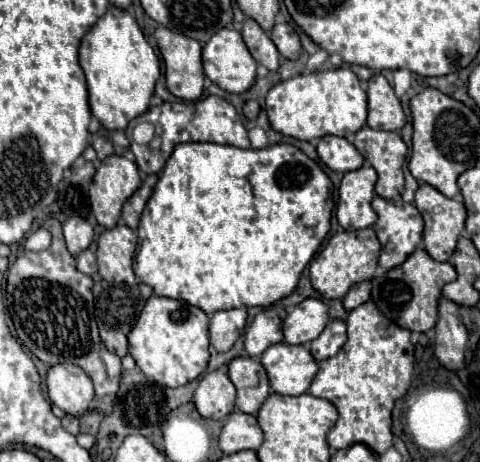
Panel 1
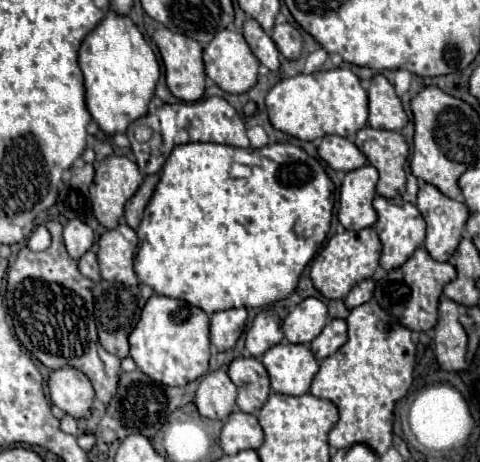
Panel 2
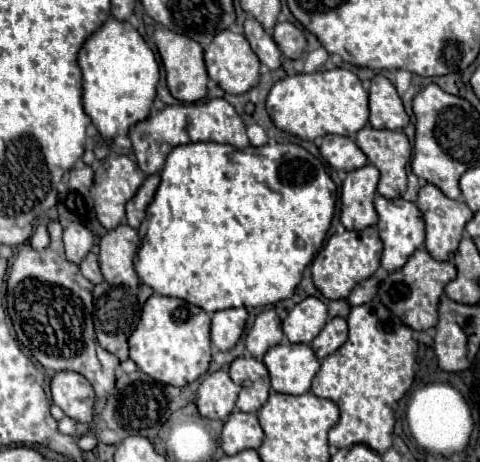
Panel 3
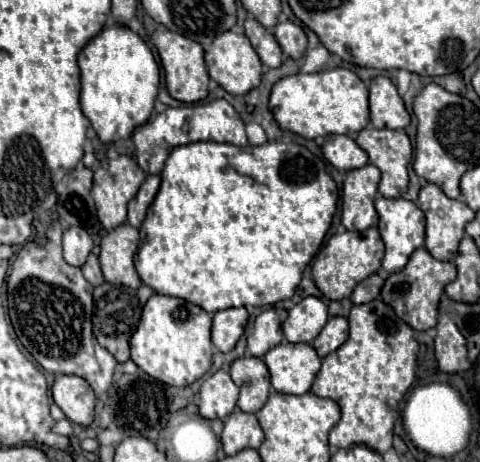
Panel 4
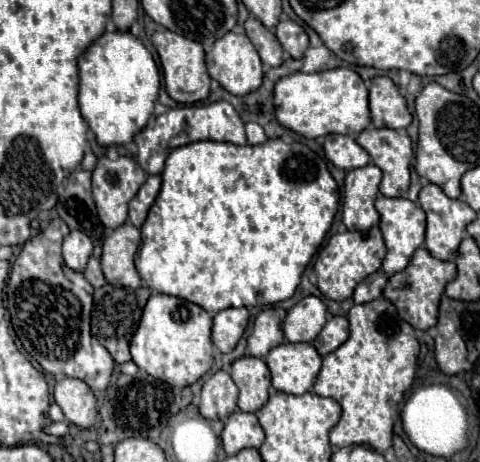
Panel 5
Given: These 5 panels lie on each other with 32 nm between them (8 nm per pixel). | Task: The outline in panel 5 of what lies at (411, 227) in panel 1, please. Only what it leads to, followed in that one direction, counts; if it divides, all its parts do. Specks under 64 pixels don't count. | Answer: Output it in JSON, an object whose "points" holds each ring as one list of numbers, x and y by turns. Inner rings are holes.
{"points":[[378,196,376,198,376,210,380,212,380,230,386,242,386,258,382,264,382,270,392,276,396,272,402,272,414,250,418,250,424,244,424,234,426,234,426,214,422,208,418,208,412,200,408,198,386,198,386,196]]}

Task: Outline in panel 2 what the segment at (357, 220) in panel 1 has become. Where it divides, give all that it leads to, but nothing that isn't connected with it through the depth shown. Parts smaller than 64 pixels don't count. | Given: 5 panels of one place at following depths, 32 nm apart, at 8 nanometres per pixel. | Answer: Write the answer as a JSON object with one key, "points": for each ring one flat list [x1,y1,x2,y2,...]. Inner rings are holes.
{"points":[[370,164,346,174,340,188,338,220,346,230,360,230,376,224,376,210,372,206,376,194,378,170]]}

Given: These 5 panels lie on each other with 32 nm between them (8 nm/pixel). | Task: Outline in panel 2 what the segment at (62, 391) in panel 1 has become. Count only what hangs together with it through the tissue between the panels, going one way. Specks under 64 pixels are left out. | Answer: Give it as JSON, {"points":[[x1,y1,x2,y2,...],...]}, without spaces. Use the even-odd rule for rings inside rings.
{"points":[[60,368,50,374,50,398,68,416,80,420,90,418,94,402,92,382,76,368]]}

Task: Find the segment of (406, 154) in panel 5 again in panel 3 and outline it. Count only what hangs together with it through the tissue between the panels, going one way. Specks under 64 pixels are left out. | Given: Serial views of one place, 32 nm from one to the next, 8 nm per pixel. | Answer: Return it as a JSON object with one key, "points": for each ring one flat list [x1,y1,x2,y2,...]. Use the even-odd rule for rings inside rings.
{"points":[[364,126,356,136,358,148,368,156,368,162,380,170,378,192,384,198,398,198,406,192,406,164,412,148,400,130,376,130]]}

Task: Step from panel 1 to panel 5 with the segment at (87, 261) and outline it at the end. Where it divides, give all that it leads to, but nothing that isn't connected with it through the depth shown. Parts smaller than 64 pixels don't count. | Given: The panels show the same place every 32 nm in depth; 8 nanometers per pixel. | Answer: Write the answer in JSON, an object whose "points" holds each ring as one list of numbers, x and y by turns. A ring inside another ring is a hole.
{"points":[[94,256,88,260,88,266,86,266,86,270,84,270,84,278,86,278,94,288,100,288,100,286,106,284,106,278,104,278,104,274,102,274,102,270,100,270,100,262,98,262]]}

